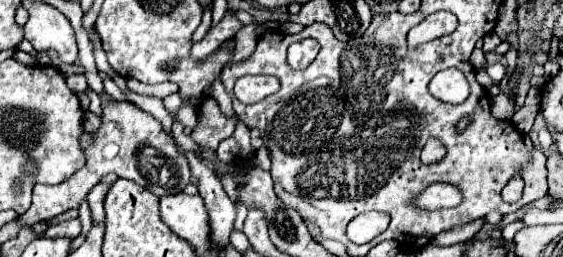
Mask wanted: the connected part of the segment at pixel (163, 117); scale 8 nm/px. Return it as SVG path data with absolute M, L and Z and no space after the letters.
M114 76L114 82L120 86L120 90L128 96L128 100L132 100L138 108L142 108L144 112L148 112L148 114L152 114L158 122L162 122L162 126L164 126L164 130L170 130L172 128L172 116L168 114L168 110L164 108L164 104L162 104L162 100L160 98L150 98L150 96L140 96L140 94L134 94L134 92L130 92L128 88L126 88L126 84L124 84L124 78L122 76Z

